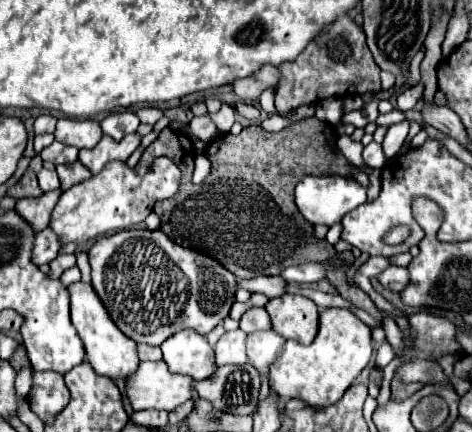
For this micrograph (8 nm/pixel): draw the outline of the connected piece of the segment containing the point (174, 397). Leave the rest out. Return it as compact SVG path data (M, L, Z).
M142 361L138 373L126 383L126 393L134 411L174 411L192 399L192 381L188 375L170 373L164 361Z

